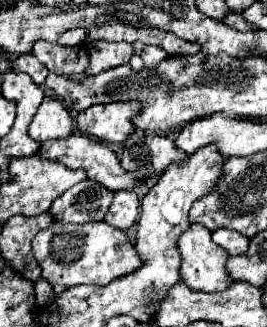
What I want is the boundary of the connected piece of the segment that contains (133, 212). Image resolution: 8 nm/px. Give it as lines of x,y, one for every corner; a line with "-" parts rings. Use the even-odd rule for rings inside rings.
114,191
112,205
104,217
106,223
110,223
116,229
126,231
134,225
134,221
140,215
140,201
134,191

